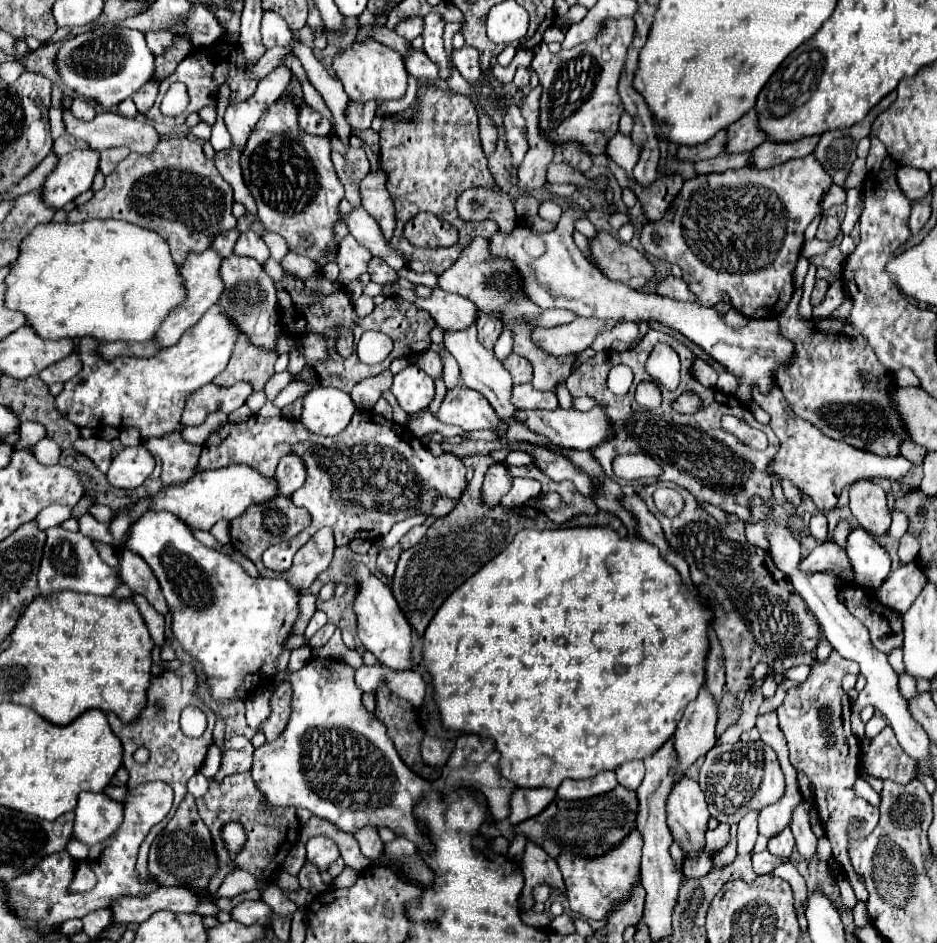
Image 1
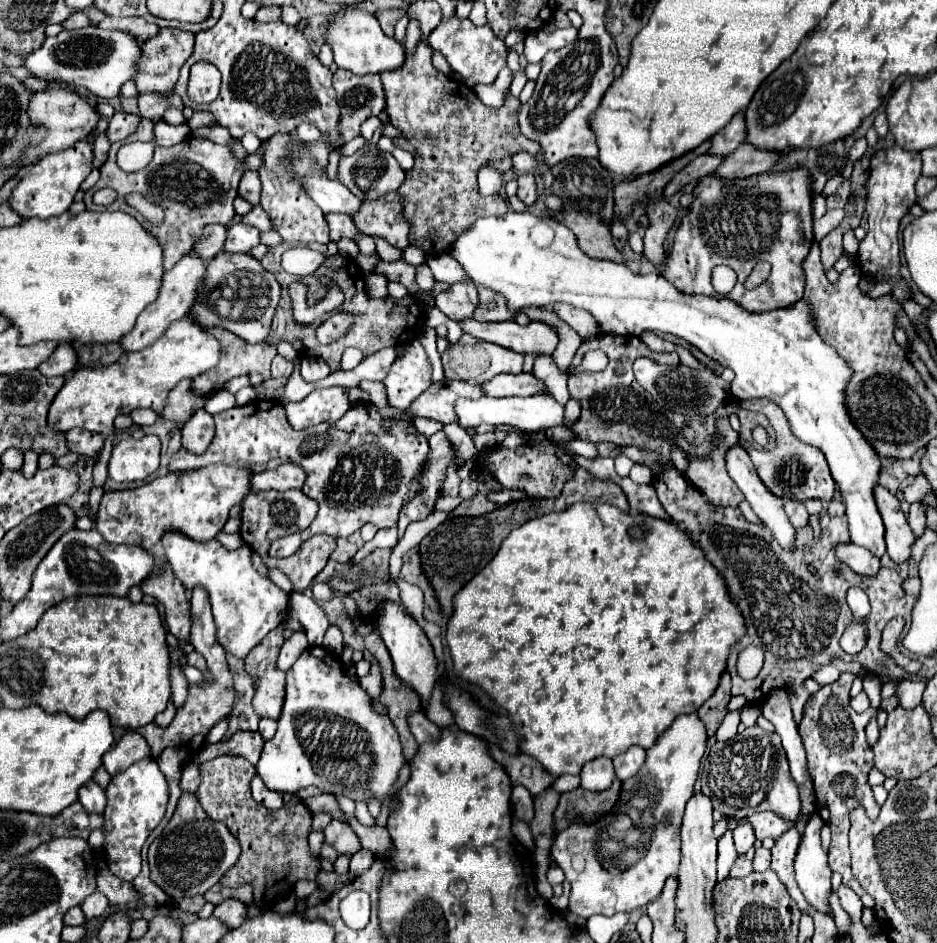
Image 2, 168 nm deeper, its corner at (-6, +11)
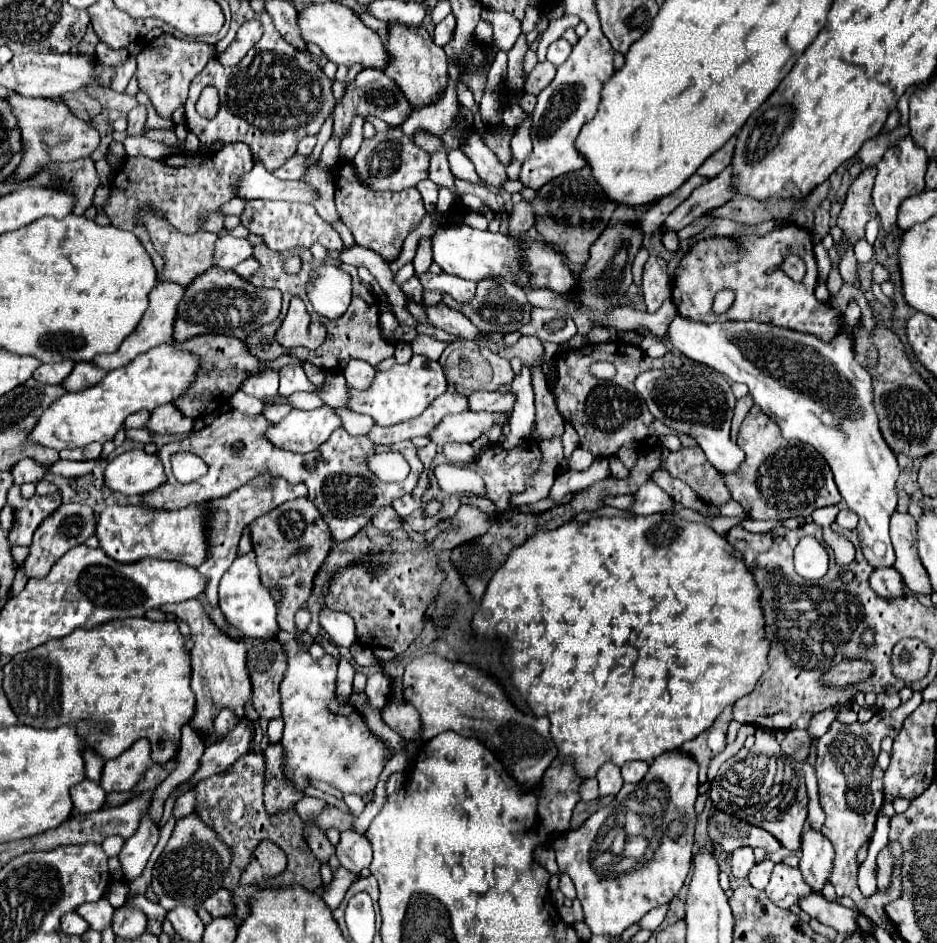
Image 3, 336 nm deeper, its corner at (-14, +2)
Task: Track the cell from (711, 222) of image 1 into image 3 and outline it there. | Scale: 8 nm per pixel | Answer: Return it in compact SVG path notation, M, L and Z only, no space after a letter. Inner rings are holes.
M795 223L781 225L765 235L749 235L741 237L709 237L697 241L679 261L673 277L673 305L683 317L703 323L723 322L729 319L737 321L763 321L789 329L797 329L803 333L813 333L823 341L829 341L839 331L839 317L833 307L821 305L815 295L815 277L817 263L813 255L813 235L809 229L799 227ZM799 249L799 257L803 257L807 265L807 277L801 283L789 279L779 265L785 261L789 253ZM731 289L735 293L735 301L729 311L713 313L713 299L719 291Z

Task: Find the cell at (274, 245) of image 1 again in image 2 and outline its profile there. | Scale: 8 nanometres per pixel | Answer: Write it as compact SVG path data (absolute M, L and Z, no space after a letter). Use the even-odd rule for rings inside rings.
M253 206L253 210L251 210L249 214L245 214L245 216L241 218L241 222L243 222L243 224L249 224L249 226L255 226L255 228L259 228L259 230L263 230L263 232L273 230L269 216L265 216L263 208L259 208L259 206Z

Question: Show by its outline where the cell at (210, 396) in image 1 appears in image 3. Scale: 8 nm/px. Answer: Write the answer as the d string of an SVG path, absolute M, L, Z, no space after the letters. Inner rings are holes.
M167 403L151 413L147 429L151 433L159 433L159 435L167 435L167 433L169 435L173 435L173 433L183 435L183 433L191 433L193 425L195 425L195 419L183 417L179 413L179 409L175 409L173 403Z

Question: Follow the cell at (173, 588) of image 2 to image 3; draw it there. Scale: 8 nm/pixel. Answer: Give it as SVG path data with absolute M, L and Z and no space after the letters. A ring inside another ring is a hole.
M189 599L183 603L175 603L175 605L167 605L165 611L171 611L177 619L185 621L191 629L189 639L193 641L193 649L191 649L191 667L193 667L193 679L191 679L191 689L195 693L197 699L197 709L195 709L195 717L191 721L195 731L203 731L205 735L211 733L211 721L213 717L223 709L229 707L235 715L243 717L243 705L251 695L251 681L249 681L249 673L247 673L247 649L243 643L237 643L233 639L229 639L225 633L221 633L211 619L205 615L201 603L197 599Z

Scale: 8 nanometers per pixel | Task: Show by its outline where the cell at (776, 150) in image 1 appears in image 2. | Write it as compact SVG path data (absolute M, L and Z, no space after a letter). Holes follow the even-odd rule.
M741 144L735 152L723 158L721 166L715 172L711 172L711 176L719 176L725 180L749 178L767 172L767 168L771 168L771 164L775 164L775 160L779 158L781 156L771 156L771 152L759 152L749 144Z

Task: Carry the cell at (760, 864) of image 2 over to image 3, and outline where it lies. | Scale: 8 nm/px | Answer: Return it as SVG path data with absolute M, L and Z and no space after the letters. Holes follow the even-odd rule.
M765 859L765 861L761 861L761 863L755 863L753 865L753 869L749 871L749 875L747 875L747 879L749 879L749 883L755 887L755 889L765 889L767 887L767 881L769 881L769 877L771 877L771 869L775 867L775 863L771 861L771 859Z

